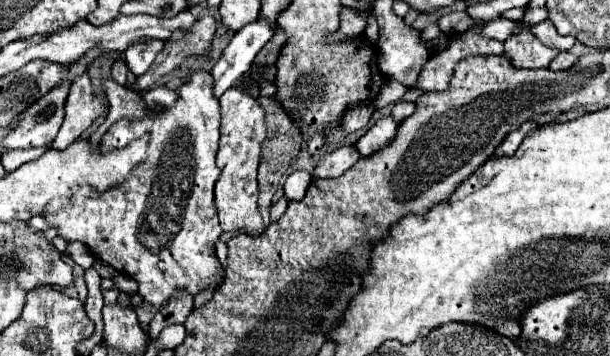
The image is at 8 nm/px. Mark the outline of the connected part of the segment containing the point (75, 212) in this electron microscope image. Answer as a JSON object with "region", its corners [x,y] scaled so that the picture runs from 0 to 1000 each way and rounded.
{"region":[[[318,197],[289,253],[292,281],[282,292],[282,303],[272,303],[252,326],[236,326],[230,337],[190,337],[167,382],[164,427],[180,427],[197,410],[197,388],[190,393],[187,376],[203,376],[200,410],[233,382],[246,382],[243,449],[233,466],[220,472],[207,494],[207,511],[167,545],[161,545],[154,528],[144,528],[144,551],[89,556],[75,573],[75,590],[69,596],[69,612],[82,629],[82,640],[95,646],[95,663],[134,680],[161,730],[180,742],[200,770],[216,775],[226,792],[226,826],[236,848],[249,860],[269,860],[292,815],[321,831],[338,809],[357,803],[361,792],[361,742],[351,719],[351,685],[364,652],[351,579],[351,517],[361,500],[361,472],[354,466],[354,421],[361,388],[361,287],[351,275],[348,247],[348,208],[334,197]]]}

